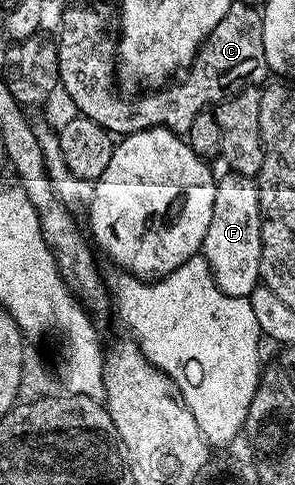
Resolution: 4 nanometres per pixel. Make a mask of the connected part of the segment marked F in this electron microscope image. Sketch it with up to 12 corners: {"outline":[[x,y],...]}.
{"outline":[[225,172],[201,245],[218,288],[261,282],[257,183]]}

